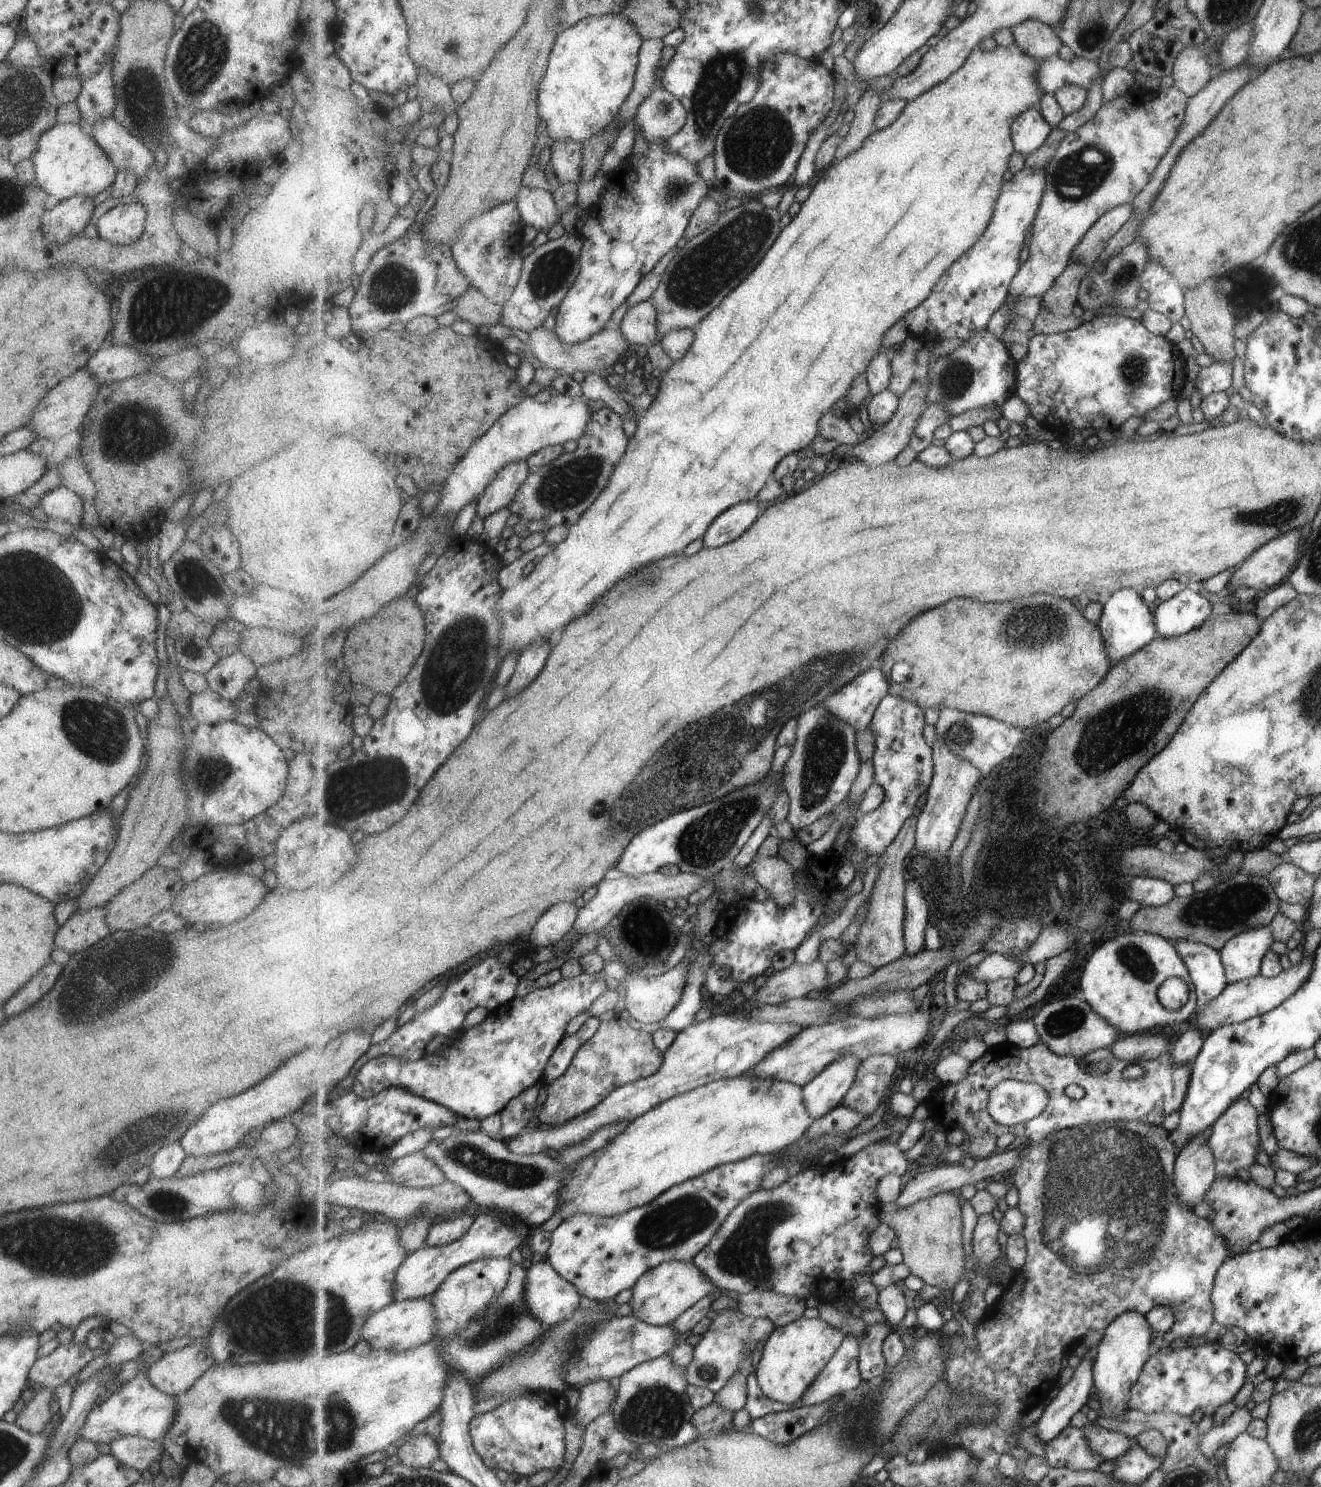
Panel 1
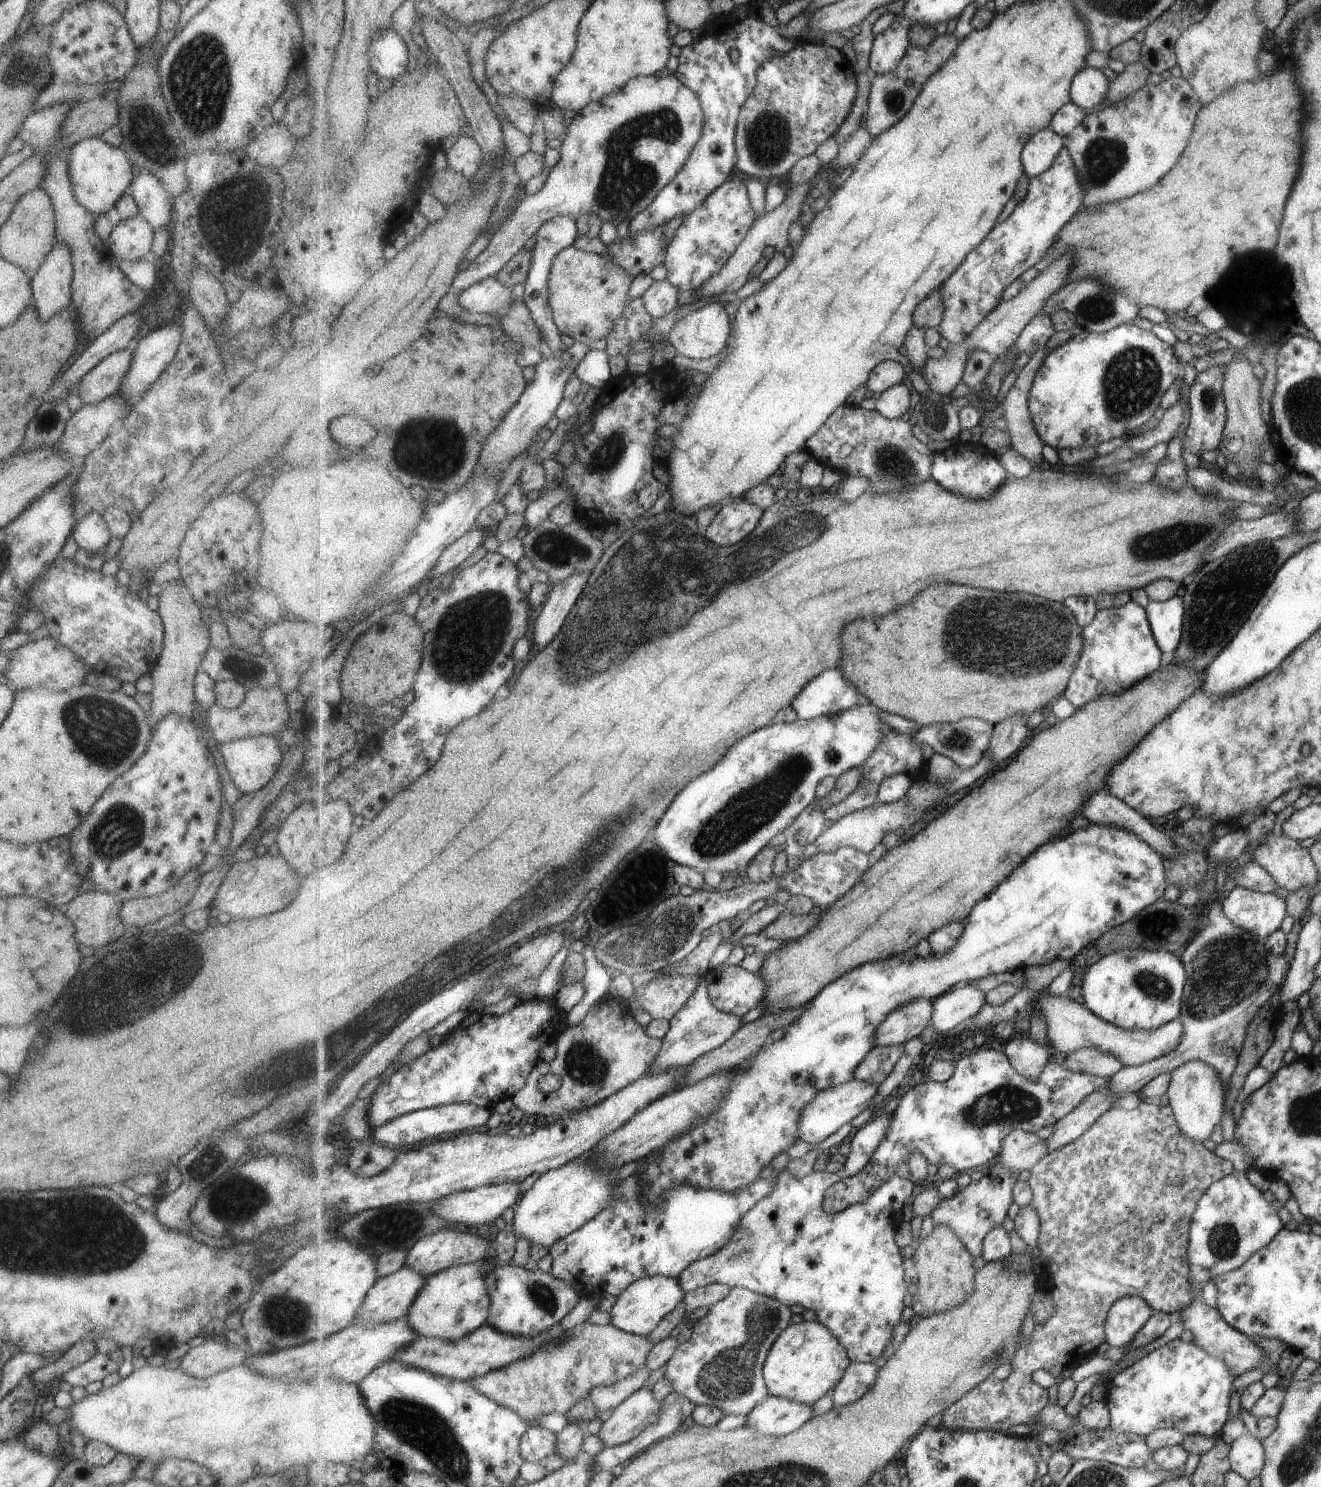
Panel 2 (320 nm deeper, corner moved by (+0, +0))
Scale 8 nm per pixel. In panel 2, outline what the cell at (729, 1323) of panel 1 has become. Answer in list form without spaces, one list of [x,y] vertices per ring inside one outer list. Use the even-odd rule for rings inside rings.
[[[732,1288],[727,1298],[711,1306],[707,1315],[692,1327],[691,1338],[677,1348],[667,1364],[664,1377],[673,1380],[676,1392],[687,1396],[698,1406],[721,1408],[727,1415],[750,1415],[770,1396],[764,1378],[764,1367],[773,1344],[791,1324],[791,1316],[791,1308],[775,1298],[757,1294],[747,1288]]]

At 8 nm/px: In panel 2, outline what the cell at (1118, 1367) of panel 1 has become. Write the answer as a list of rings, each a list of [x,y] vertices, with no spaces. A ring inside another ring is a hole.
[[[1125,1296],[1111,1308],[1106,1343],[1126,1349],[1155,1311],[1137,1296]]]

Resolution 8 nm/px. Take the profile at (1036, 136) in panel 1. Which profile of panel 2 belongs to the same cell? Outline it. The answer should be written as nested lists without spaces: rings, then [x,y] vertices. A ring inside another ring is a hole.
[[[1050,127],[1037,132],[1022,153],[1025,173],[1030,178],[1043,175],[1043,172],[1053,166],[1064,147],[1066,147],[1066,138],[1055,133]]]

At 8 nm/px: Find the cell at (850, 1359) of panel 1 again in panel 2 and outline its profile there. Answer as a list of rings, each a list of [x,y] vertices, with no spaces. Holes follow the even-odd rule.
[[[770,1395],[749,1415],[746,1426],[775,1437],[792,1434],[813,1418],[813,1408],[795,1400]]]

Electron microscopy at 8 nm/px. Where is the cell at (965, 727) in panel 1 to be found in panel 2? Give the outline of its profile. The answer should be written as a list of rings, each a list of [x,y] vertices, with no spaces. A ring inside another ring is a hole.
[[[978,717],[959,723],[939,723],[921,727],[914,736],[920,744],[929,744],[935,753],[947,756],[963,769],[971,769],[990,752],[994,725]]]

